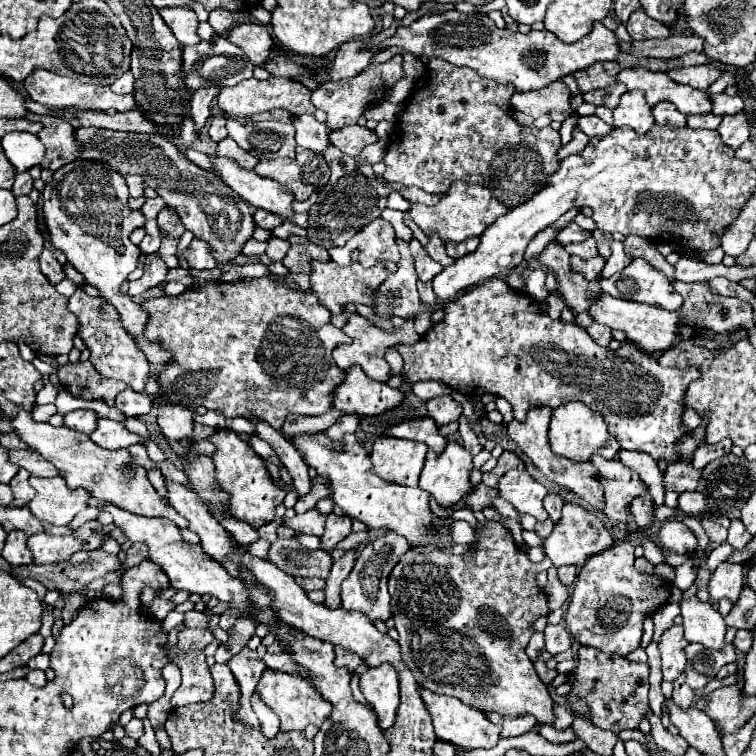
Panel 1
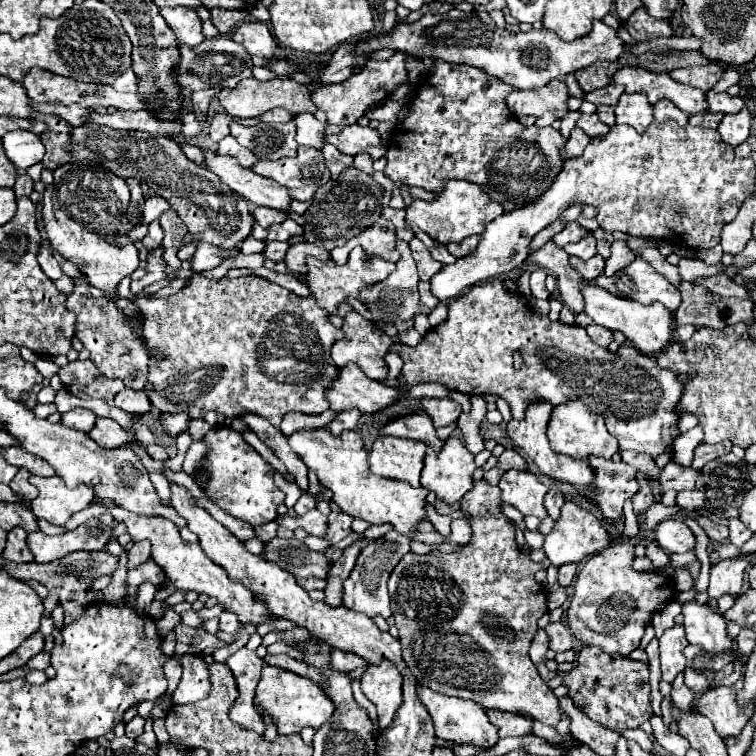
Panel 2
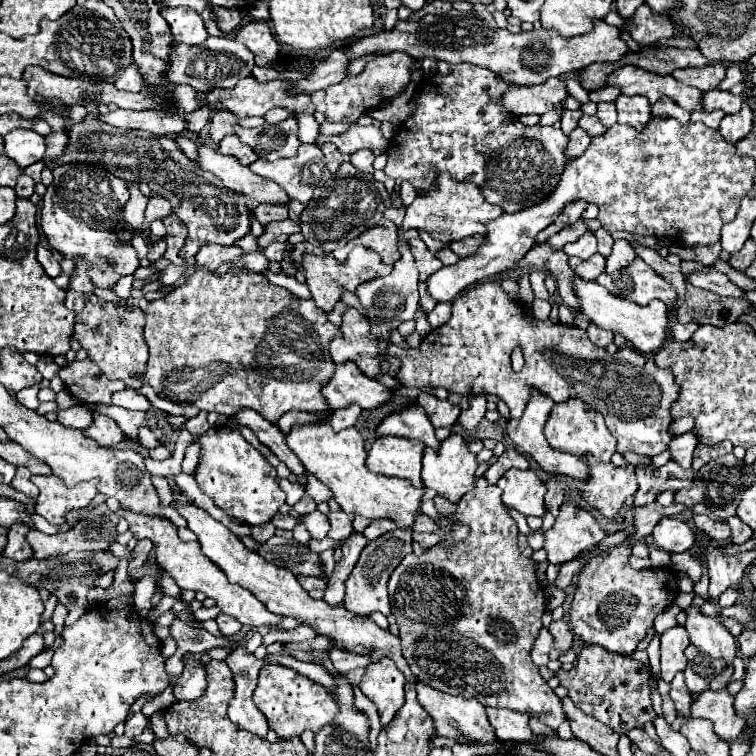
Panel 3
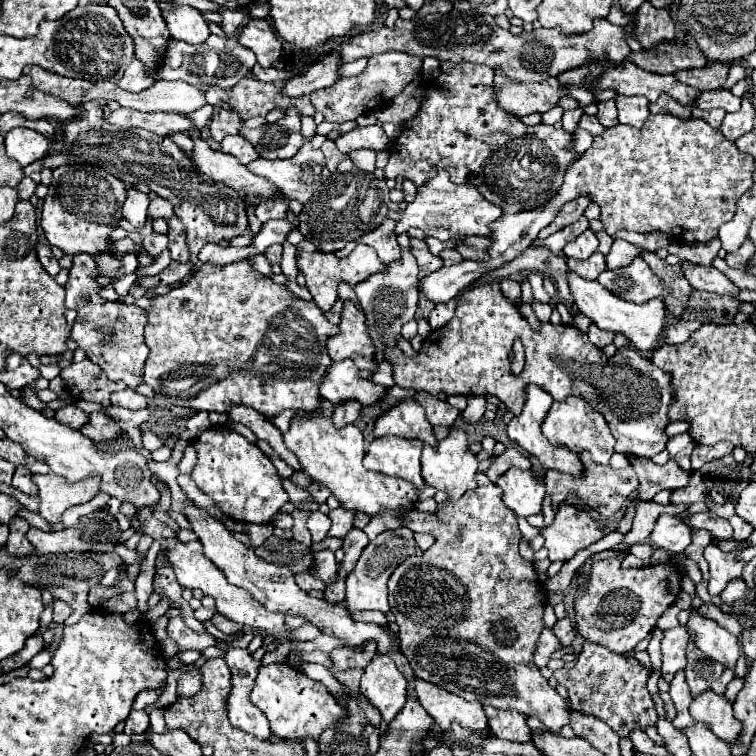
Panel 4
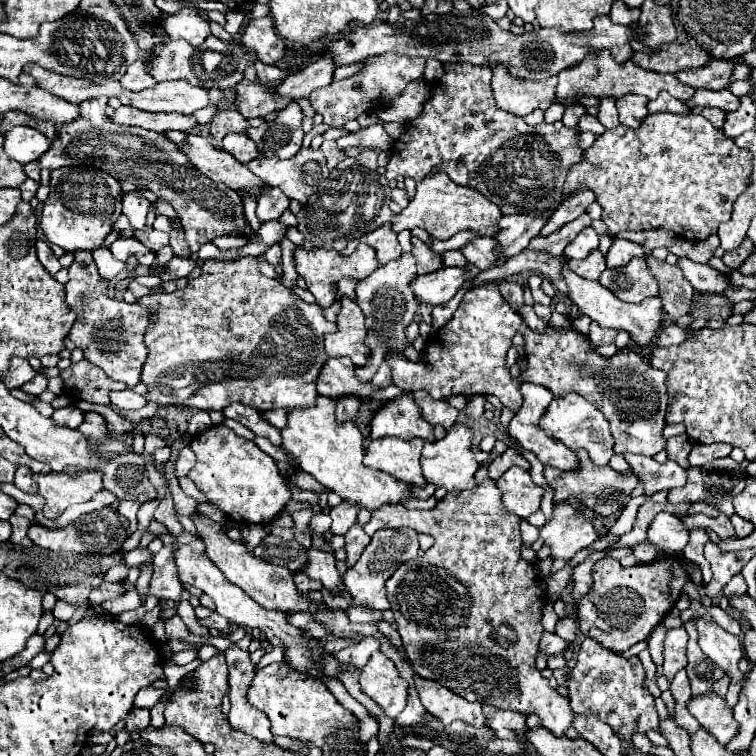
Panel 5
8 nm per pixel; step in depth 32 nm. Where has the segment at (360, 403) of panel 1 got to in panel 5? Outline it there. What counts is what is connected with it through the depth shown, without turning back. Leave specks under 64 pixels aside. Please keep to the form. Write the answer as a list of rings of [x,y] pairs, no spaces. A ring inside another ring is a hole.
[[[328,358],[318,374],[318,394],[338,398],[346,394],[354,394],[360,400],[366,400],[374,394],[370,384],[364,384],[354,374],[354,364],[350,358]]]

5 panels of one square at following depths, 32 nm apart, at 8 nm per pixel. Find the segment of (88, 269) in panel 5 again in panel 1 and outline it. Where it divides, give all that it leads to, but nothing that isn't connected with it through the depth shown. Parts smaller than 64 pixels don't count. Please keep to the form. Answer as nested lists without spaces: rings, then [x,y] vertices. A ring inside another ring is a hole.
[[[84,284],[76,286],[76,292],[68,300],[68,310],[74,312],[80,322],[78,336],[84,340],[86,348],[90,350],[90,362],[98,368],[98,372],[106,378],[126,382],[136,392],[144,392],[144,384],[146,384],[150,366],[148,366],[142,350],[138,350],[138,344],[132,340],[130,332],[122,326],[122,318],[120,318],[118,310],[114,306],[110,306],[110,302],[106,302],[104,298],[88,296],[84,292]]]

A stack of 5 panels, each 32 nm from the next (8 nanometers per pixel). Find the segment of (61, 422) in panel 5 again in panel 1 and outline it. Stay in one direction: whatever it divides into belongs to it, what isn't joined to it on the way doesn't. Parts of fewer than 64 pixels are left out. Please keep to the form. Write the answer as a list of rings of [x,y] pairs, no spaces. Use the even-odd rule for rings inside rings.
[[[74,410],[64,416],[64,426],[90,434],[96,428],[96,420],[98,420],[98,416],[92,410]]]

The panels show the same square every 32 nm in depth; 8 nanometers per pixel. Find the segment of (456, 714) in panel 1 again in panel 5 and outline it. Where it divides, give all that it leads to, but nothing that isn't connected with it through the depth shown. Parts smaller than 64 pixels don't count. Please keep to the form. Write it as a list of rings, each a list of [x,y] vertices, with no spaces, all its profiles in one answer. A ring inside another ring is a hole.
[[[414,676],[416,690],[420,694],[420,700],[424,708],[438,716],[444,724],[450,724],[454,720],[464,720],[474,726],[484,726],[486,718],[482,714],[482,704],[480,702],[468,702],[462,696],[456,696],[452,690],[442,688],[438,682],[430,682],[426,678]]]

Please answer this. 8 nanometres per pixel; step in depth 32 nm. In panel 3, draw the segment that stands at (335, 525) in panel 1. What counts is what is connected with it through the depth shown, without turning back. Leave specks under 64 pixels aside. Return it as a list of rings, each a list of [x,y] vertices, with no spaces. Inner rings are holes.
[[[330,512],[328,514],[328,520],[330,520],[330,532],[328,532],[328,536],[330,538],[334,538],[334,540],[344,540],[344,538],[348,538],[350,536],[350,532],[352,532],[352,520],[354,520],[354,516],[352,514],[346,514],[346,512]]]

